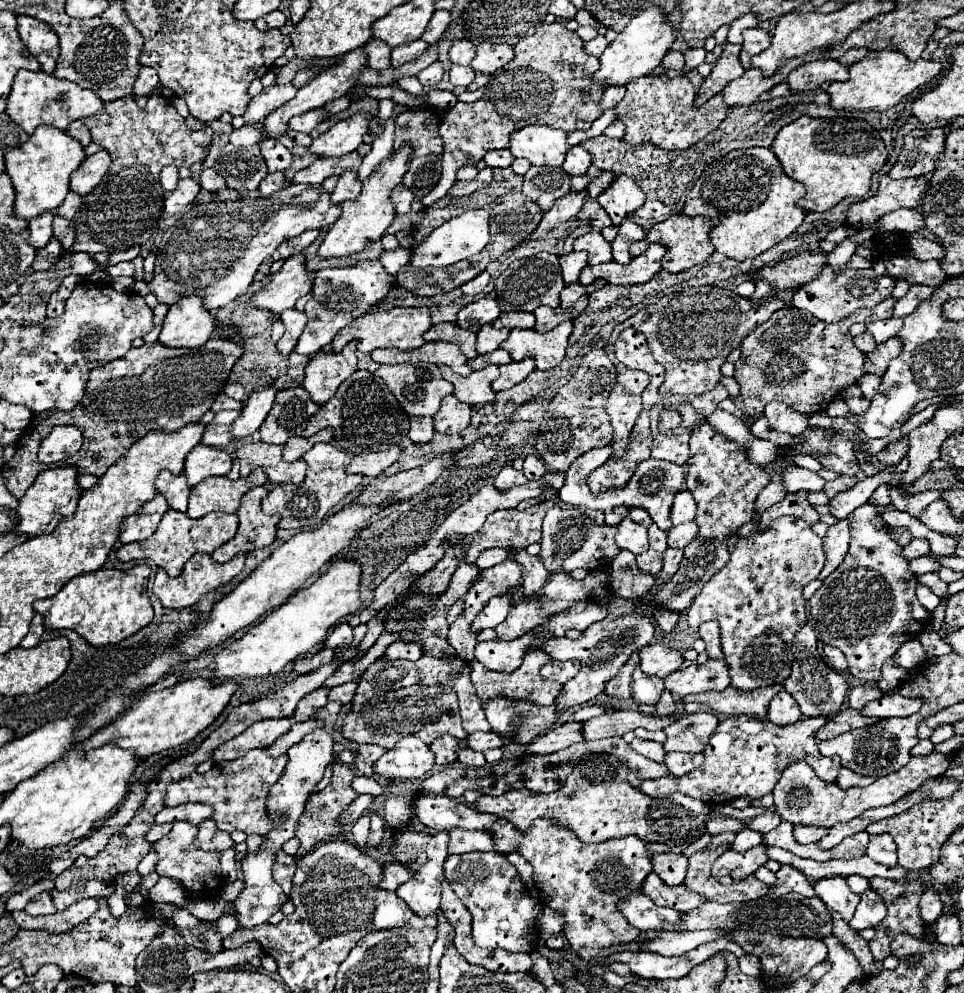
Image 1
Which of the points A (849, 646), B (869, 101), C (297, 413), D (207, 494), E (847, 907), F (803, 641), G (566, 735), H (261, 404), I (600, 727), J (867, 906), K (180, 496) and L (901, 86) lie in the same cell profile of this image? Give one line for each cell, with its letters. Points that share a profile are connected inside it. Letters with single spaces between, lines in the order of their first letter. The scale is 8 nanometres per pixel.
A
B L
C
D
E
F
G
H
I
J
K

